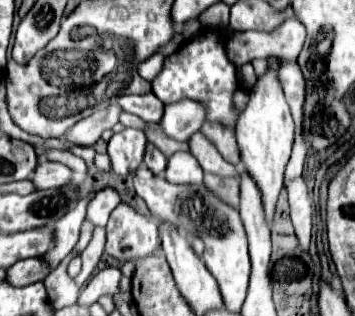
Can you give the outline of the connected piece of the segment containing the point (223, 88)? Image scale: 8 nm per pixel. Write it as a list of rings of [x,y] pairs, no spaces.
[[[207,31],[199,39],[191,39],[181,49],[165,59],[163,71],[153,79],[153,93],[165,103],[179,99],[201,101],[207,109],[207,121],[219,121],[227,127],[235,127],[237,111],[233,109],[233,93],[237,89],[237,69],[225,53],[225,41],[219,31]]]

